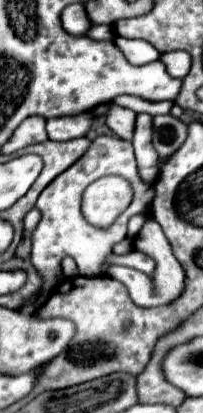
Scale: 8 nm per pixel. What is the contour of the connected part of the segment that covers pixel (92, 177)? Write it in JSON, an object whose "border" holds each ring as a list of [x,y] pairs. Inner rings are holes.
{"border":[[[101,135],[97,139],[91,141],[87,153],[77,159],[69,169],[65,169],[65,173],[57,175],[39,195],[37,199],[37,209],[41,211],[41,221],[37,225],[37,229],[33,231],[33,251],[31,251],[31,263],[37,269],[37,273],[41,273],[41,289],[37,289],[37,293],[33,297],[29,297],[29,301],[25,301],[17,311],[21,315],[31,315],[43,301],[45,297],[55,291],[59,279],[63,277],[63,269],[61,269],[61,261],[63,257],[73,257],[77,267],[79,267],[79,275],[83,277],[93,277],[99,275],[99,267],[105,261],[105,257],[113,251],[113,245],[123,241],[127,235],[127,221],[137,215],[137,213],[149,213],[151,209],[151,201],[153,201],[153,185],[145,183],[139,173],[137,173],[137,161],[133,155],[133,145],[129,141],[123,141],[119,137],[107,137]],[[105,175],[119,175],[125,177],[135,191],[137,203],[131,203],[125,209],[125,223],[113,223],[111,227],[93,227],[85,221],[83,213],[81,213],[81,195],[85,191],[85,187],[89,187],[93,181],[97,181],[99,177]]]}

